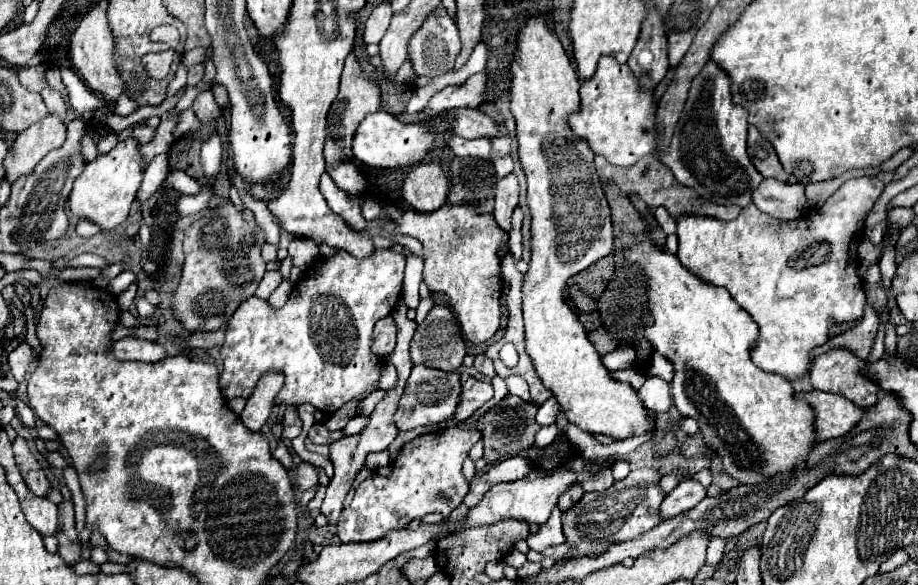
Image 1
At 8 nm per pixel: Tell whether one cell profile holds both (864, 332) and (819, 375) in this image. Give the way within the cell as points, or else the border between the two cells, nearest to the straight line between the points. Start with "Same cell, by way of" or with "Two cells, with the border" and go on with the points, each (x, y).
Two cells, with the border (813, 357), (818, 357), (833, 347), (840, 347), (843, 349), (848, 348), (858, 358), (866, 361)

